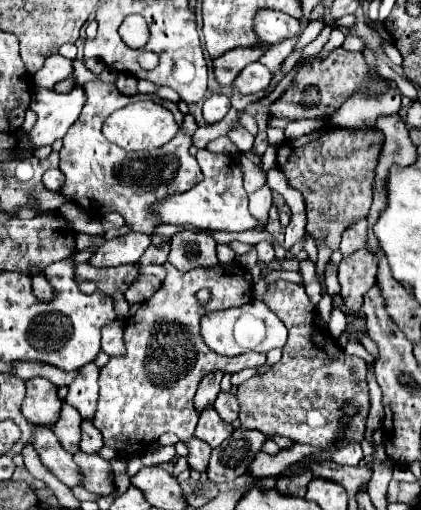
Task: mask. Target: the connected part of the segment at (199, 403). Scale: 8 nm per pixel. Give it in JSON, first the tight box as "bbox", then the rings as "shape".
{"bbox":[195,370,223,412],"shape":[[[215,370],[213,374],[207,374],[201,382],[199,382],[199,390],[195,394],[195,408],[197,412],[201,412],[203,408],[211,406],[219,394],[219,382],[223,378],[221,370]]]}

